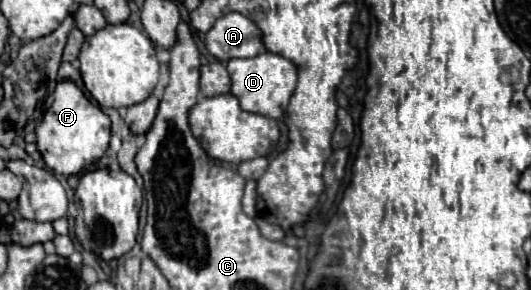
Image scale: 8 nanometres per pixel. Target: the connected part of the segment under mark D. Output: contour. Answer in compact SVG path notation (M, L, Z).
M263 51L251 59L231 59L227 63L227 71L233 81L231 93L239 99L241 109L249 113L261 113L263 117L273 117L273 119L283 117L289 97L297 83L297 67L289 59Z

